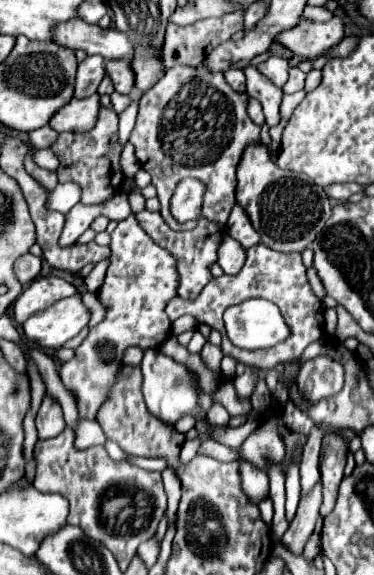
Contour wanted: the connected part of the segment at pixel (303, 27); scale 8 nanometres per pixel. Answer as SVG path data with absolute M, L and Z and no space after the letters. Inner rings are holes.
M332 17L328 23L312 23L300 19L300 23L294 29L282 31L276 41L300 57L312 59L312 69L322 69L328 61L328 55L322 53L326 53L334 45L336 47L332 51L336 55L346 55L354 49L356 37L344 37L344 39L342 37L344 37L342 19Z

